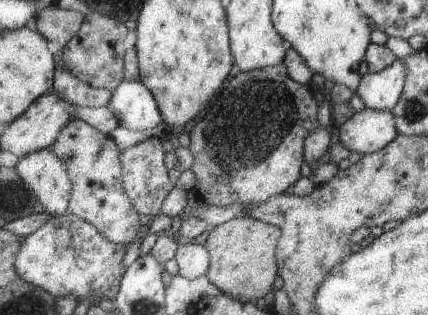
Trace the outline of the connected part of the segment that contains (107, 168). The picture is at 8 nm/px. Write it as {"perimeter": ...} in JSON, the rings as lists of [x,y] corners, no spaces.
{"perimeter":[[[73,119],[59,133],[53,149],[66,163],[74,183],[69,212],[90,222],[108,241],[127,245],[137,234],[137,212],[121,186],[119,150],[111,138],[103,136],[88,122]]]}

